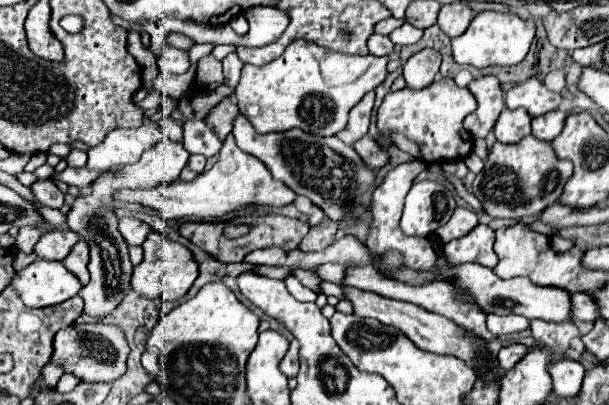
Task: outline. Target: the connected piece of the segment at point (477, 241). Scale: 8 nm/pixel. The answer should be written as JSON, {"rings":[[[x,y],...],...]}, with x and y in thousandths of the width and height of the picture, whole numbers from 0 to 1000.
{"rings":[[[783,556],[764,585],[727,605],[727,620],[731,620],[734,644],[741,654],[787,649],[787,654],[806,664],[806,659],[816,654],[816,630],[810,620],[810,595],[813,595],[810,565],[803,556]]]}

